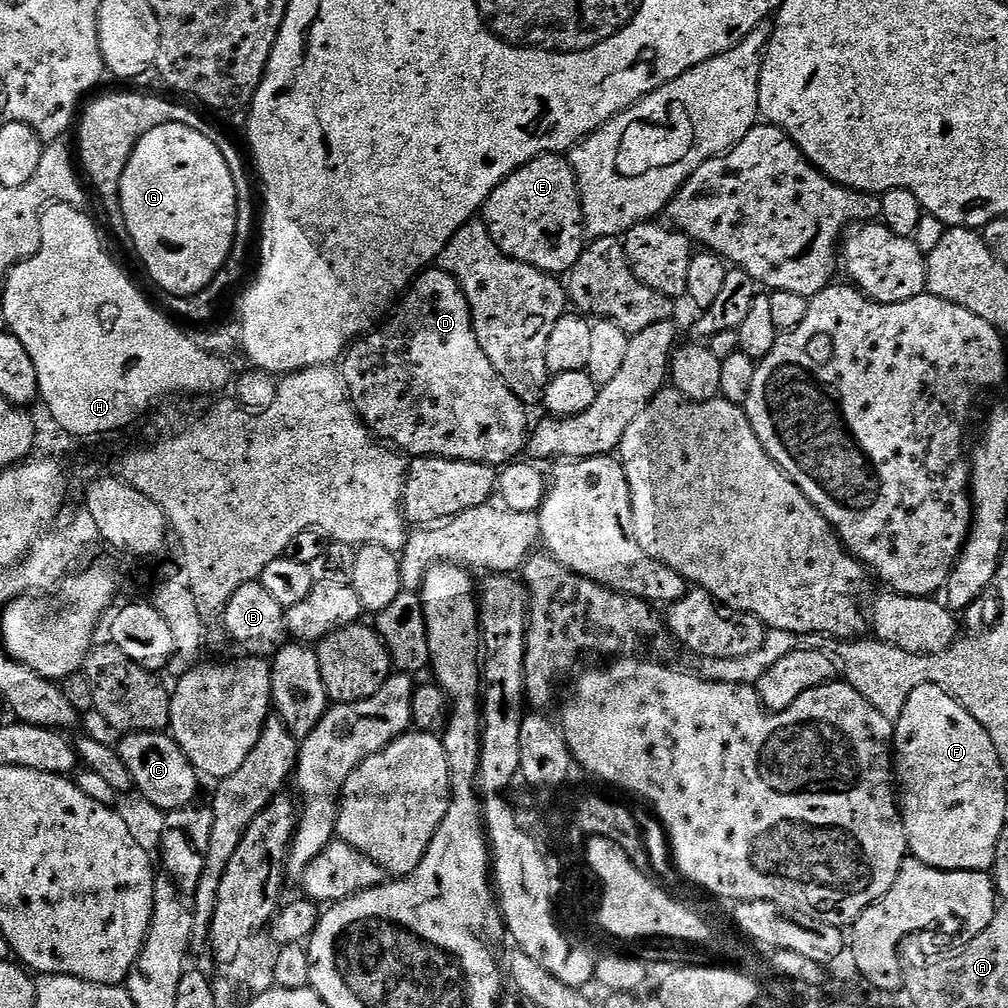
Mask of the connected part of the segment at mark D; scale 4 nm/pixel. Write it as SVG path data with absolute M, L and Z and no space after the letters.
M439 266L425 268L412 281L391 315L344 353L343 364L348 399L369 432L409 457L441 456L503 466L513 463L519 457L516 455L525 451L530 435L526 405L509 390L490 358L486 358L486 350L482 350L474 334L466 294L460 283Z

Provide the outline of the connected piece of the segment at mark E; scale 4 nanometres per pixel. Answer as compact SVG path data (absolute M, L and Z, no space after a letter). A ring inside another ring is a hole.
M563 155L539 156L510 174L490 194L482 209L482 223L488 227L490 238L511 260L526 262L549 274L566 274L578 262L586 247L584 211L580 191L571 163Z

